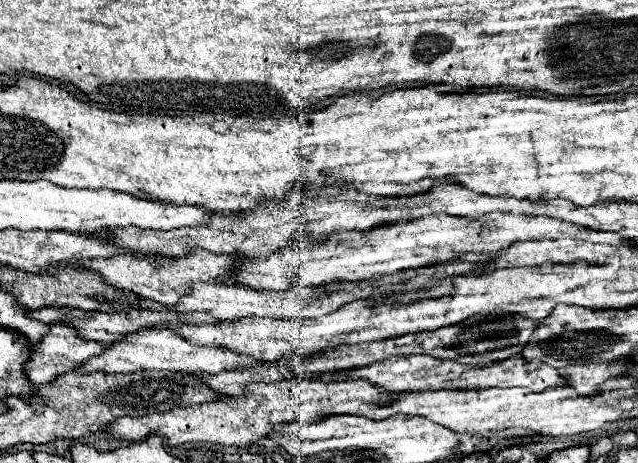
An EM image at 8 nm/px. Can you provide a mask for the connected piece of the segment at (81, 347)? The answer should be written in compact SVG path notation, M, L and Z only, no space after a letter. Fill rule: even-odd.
M53 324L51 330L49 330L49 334L37 344L33 360L27 362L27 376L31 376L29 380L33 384L37 384L37 386L51 384L57 376L67 374L71 370L77 370L83 362L87 362L89 358L95 358L95 356L103 354L105 350L107 350L105 344L81 338L71 326L67 326L67 324Z

